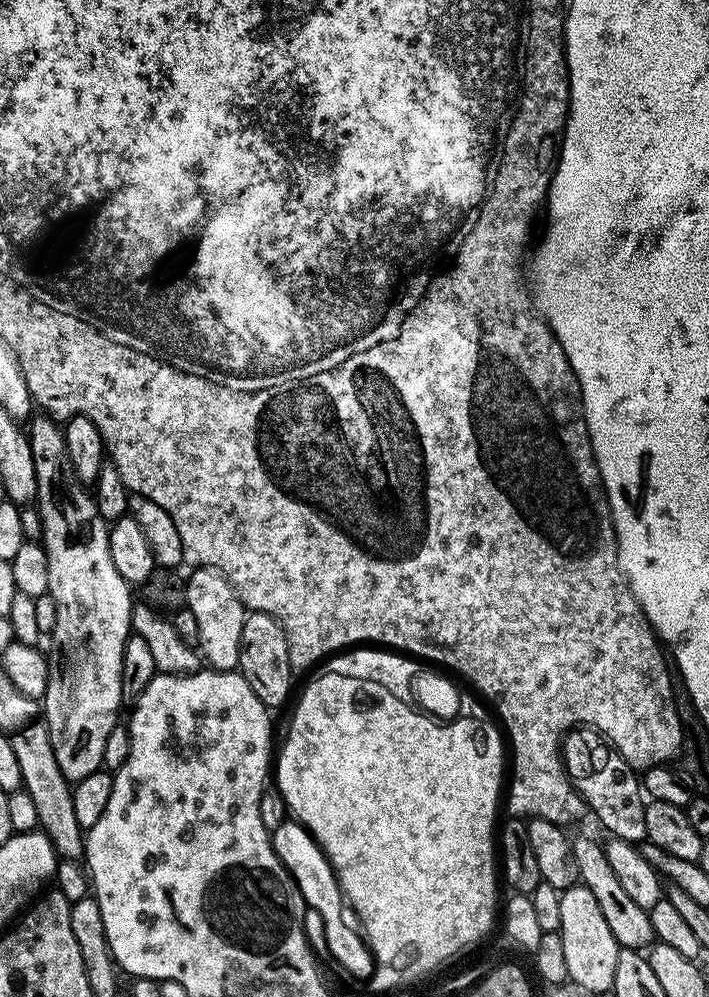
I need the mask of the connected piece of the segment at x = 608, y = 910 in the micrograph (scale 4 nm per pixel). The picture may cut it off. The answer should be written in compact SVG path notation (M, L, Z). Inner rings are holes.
M572 840L574 850L574 862L578 862L580 871L579 883L585 884L594 894L594 899L598 902L602 914L606 918L606 926L610 926L610 934L614 934L617 944L621 949L634 948L644 950L653 943L652 927L647 911L638 902L634 902L626 895L626 890L618 882L618 877L614 875L614 870L610 867L610 862L604 853L604 844L596 840Z

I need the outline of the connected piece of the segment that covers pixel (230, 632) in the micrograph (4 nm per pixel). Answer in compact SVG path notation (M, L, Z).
M192 568L186 576L185 598L187 608L198 622L198 645L203 659L208 660L213 669L230 672L239 665L242 626L246 609L244 603L236 597L230 582L218 570L213 568Z

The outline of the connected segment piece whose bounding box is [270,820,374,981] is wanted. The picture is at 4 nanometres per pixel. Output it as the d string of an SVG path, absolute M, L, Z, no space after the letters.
M289 821L282 823L276 830L274 828L271 833L270 839L276 856L296 880L305 905L311 909L313 907L320 914L329 952L354 977L364 981L371 979L374 957L365 941L358 934L358 937L356 936L341 914L342 906L344 907L343 892L340 890L332 865L307 829L299 821Z

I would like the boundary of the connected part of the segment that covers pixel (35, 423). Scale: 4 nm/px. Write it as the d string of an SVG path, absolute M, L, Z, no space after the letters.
M36 414L31 417L30 425L27 429L28 438L32 442L32 453L34 454L34 470L36 471L36 499L35 503L40 510L42 518L42 526L44 527L43 546L44 553L48 559L50 566L50 582L48 583L48 595L54 598L56 609L58 610L58 618L54 630L50 634L52 640L52 652L48 656L48 685L44 691L42 701L42 711L44 714L44 722L48 725L48 733L50 734L50 742L54 750L54 758L58 758L58 766L62 770L62 774L67 776L69 781L75 782L86 778L86 774L94 774L101 771L104 763L104 751L106 750L106 738L110 738L110 730L114 730L114 726L118 723L116 716L122 711L120 703L120 695L122 694L122 658L124 657L124 647L128 641L130 633L133 631L132 626L132 606L134 597L132 597L133 589L122 578L122 574L118 574L118 570L114 570L114 558L110 558L110 542L108 541L109 525L98 514L98 506L96 505L93 493L89 491L76 476L74 466L70 462L70 454L68 447L64 441L64 434L61 425L57 421L49 418L44 414Z

